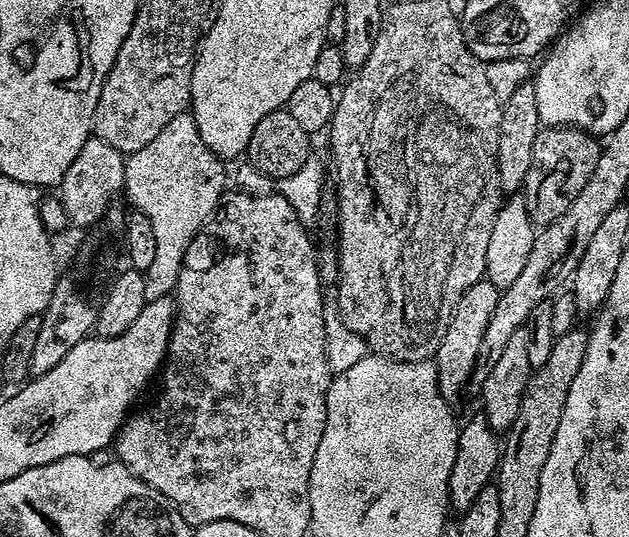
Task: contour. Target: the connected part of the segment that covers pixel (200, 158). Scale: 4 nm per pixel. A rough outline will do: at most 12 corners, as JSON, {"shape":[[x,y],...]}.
{"shape":[[189,111],[126,156],[124,196],[151,219],[147,302],[176,290],[226,192]]}

